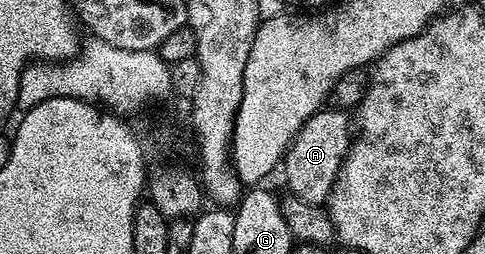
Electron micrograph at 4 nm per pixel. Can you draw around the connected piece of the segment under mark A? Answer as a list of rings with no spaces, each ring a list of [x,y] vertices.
[[[323,108],[317,110],[302,125],[298,135],[294,137],[290,142],[290,147],[286,149],[284,159],[288,188],[286,190],[310,205],[322,206],[330,197],[334,181],[346,159],[346,153],[350,151],[351,141],[352,118],[345,109]]]

